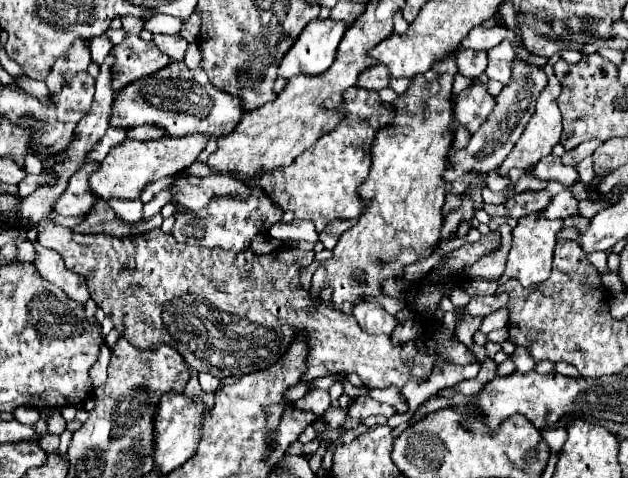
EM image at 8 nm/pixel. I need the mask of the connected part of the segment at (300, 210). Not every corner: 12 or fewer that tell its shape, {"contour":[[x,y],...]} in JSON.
{"contour":[[345,91],[341,123],[263,191],[317,233],[359,219],[371,143],[393,119],[377,91]]}

